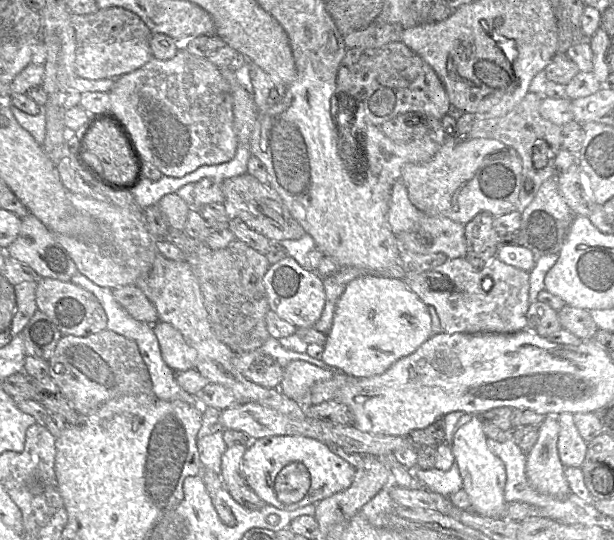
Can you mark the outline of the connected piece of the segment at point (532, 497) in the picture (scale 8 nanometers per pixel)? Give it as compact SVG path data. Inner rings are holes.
M487 438L487 445L505 465L507 478L504 498L507 503L524 502L545 507L552 500L563 500L563 498L541 494L533 489L526 474L527 454L518 447L512 438L508 438L505 442Z

